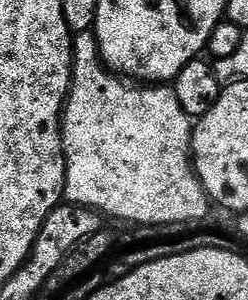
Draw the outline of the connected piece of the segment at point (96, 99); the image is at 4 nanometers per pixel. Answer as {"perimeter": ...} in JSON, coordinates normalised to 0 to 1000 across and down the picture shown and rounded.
{"perimeter":[[[335,103],[294,117],[294,263],[278,273],[278,323],[262,333],[262,367],[246,387],[246,493],[262,500],[262,633],[258,660],[315,690],[367,690],[411,720],[492,730],[504,743],[573,743],[585,757],[665,757],[677,743],[794,743],[843,710],[827,700],[835,653],[794,573],[770,540],[770,390],[722,350],[681,283],[556,283],[427,223],[391,167],[391,123],[375,103]]]}

